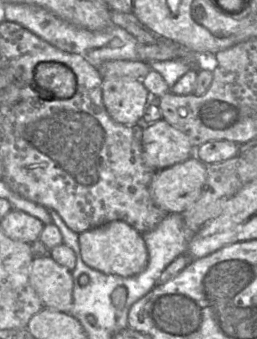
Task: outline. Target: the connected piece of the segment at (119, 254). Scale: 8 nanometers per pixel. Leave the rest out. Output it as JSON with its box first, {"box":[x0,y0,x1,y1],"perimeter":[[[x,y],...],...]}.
{"box":[79,220,148,276],"perimeter":[[[114,220],[80,233],[79,247],[82,261],[105,274],[134,276],[141,273],[148,264],[148,251],[143,235],[121,220]]]}

